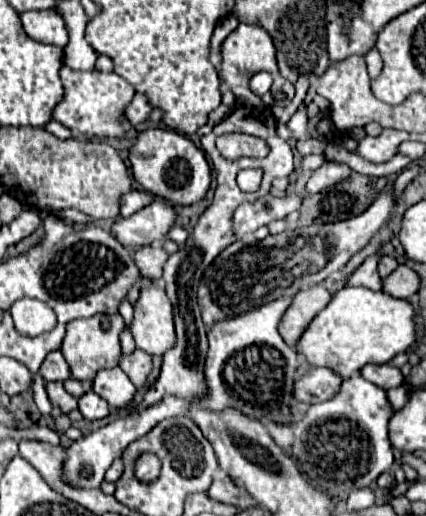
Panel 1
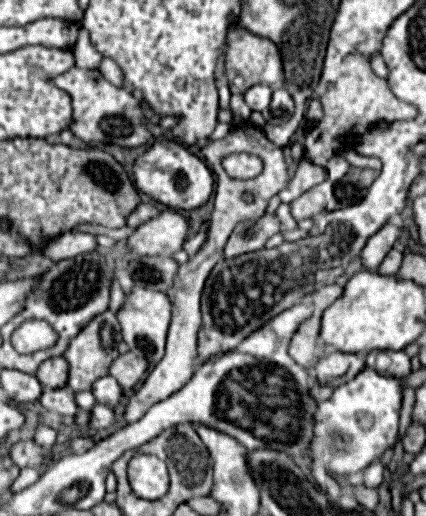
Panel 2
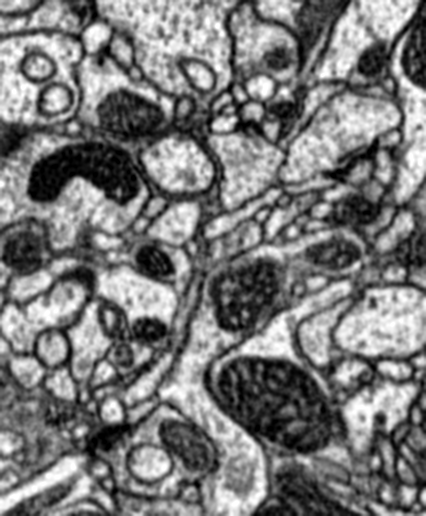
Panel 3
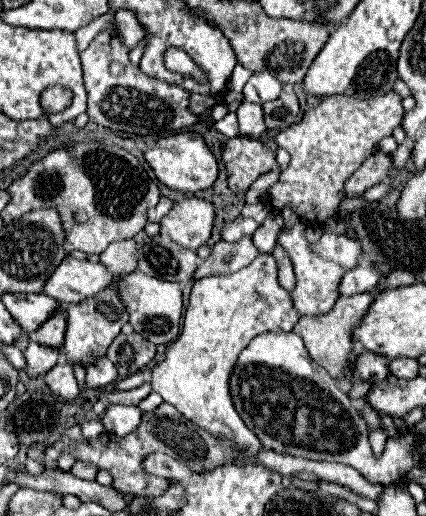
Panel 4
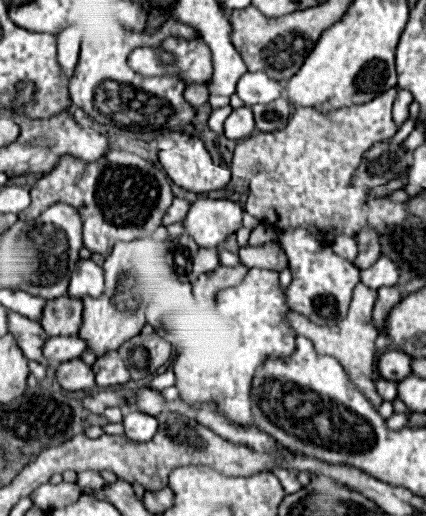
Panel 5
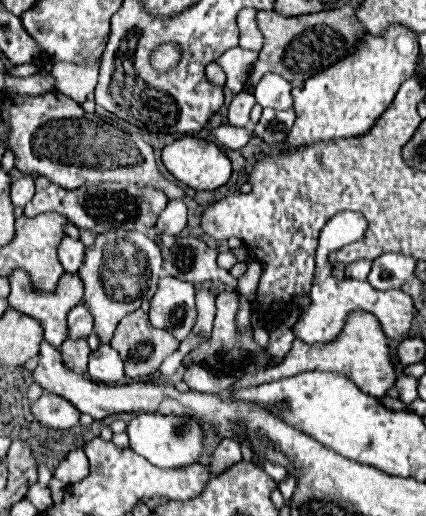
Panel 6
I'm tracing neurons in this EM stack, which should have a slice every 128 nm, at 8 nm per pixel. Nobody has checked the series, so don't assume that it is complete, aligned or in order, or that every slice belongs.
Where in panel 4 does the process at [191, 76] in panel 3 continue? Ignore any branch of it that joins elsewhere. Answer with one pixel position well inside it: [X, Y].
[178, 60]

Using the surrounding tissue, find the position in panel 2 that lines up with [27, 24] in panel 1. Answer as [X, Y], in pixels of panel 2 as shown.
[26, 34]

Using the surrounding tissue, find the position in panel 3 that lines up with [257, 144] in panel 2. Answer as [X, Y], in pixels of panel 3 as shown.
[258, 134]

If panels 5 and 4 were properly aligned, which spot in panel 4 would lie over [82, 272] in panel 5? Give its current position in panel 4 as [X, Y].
[73, 271]

